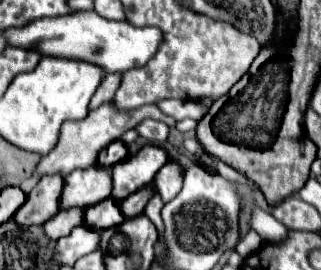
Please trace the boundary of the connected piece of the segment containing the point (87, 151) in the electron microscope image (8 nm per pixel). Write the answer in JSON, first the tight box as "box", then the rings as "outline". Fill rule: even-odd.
{"box":[34,103,176,177],"outline":[[[104,103],[102,107],[90,111],[88,117],[82,119],[82,121],[66,121],[60,129],[60,139],[58,139],[56,147],[46,157],[42,157],[34,175],[38,175],[38,177],[42,177],[42,175],[62,175],[62,177],[66,177],[76,169],[92,167],[96,163],[96,157],[98,157],[100,149],[104,149],[108,143],[120,139],[128,129],[134,129],[144,119],[164,121],[168,127],[176,125],[176,121],[172,117],[164,115],[156,105],[144,105],[144,107],[132,109],[132,111],[118,111],[118,109],[112,107],[112,103]]]}

